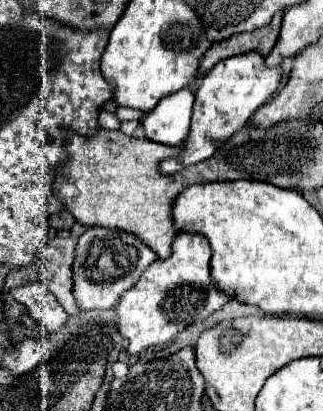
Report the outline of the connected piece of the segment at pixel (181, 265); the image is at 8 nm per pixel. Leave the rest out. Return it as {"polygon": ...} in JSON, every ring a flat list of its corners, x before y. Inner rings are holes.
{"polygon":[[178,234,172,246,172,256,164,260,158,258,150,264,150,268,142,272,140,280,120,298,118,326,128,340,128,354,140,354,146,348,172,340,178,332,190,324,206,320,230,300,234,300,234,296,218,290,210,278,208,240,204,240,202,234]]}

